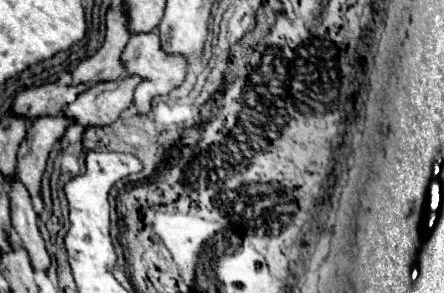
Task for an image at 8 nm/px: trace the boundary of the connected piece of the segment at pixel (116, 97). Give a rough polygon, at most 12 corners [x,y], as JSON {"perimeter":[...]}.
{"perimeter":[[140,78],[94,84],[62,114],[72,124],[108,126],[132,104]]}

